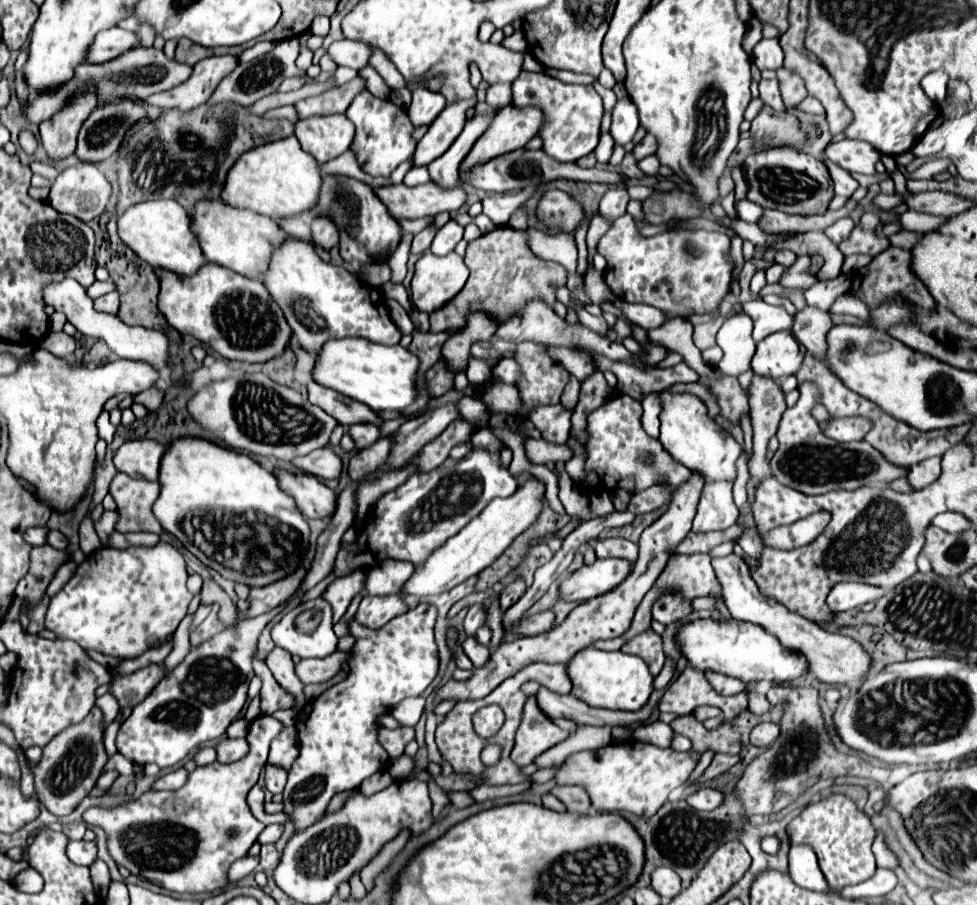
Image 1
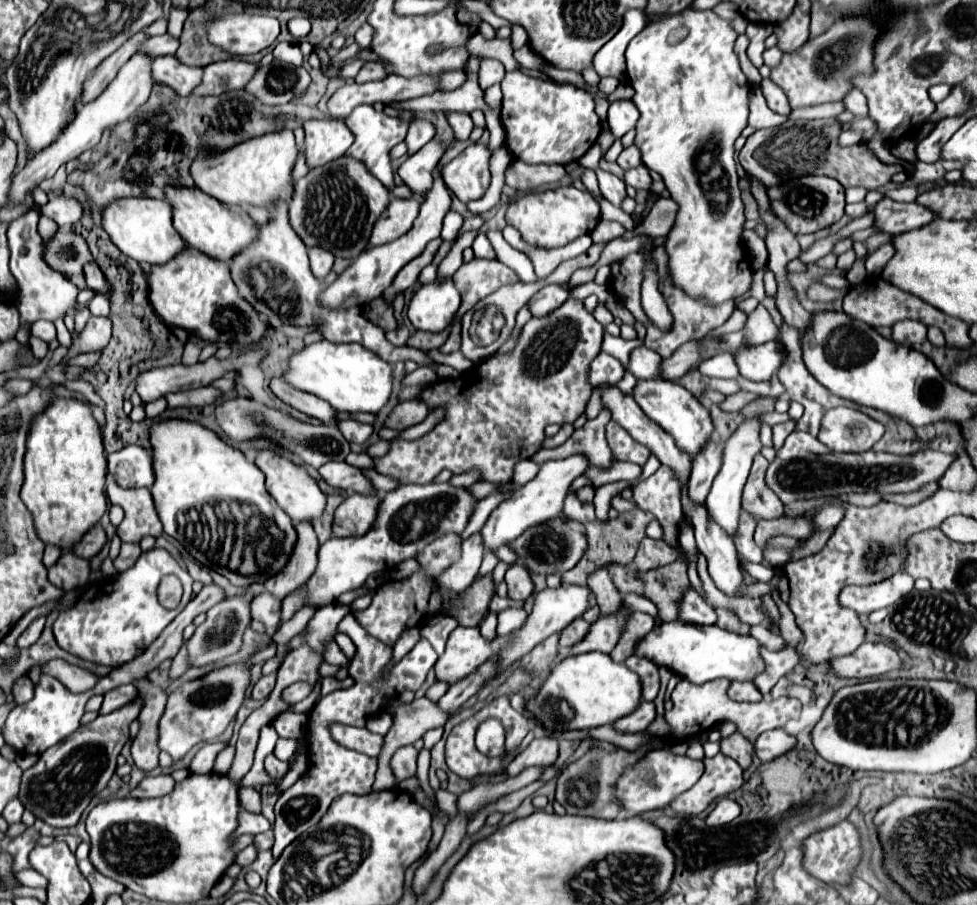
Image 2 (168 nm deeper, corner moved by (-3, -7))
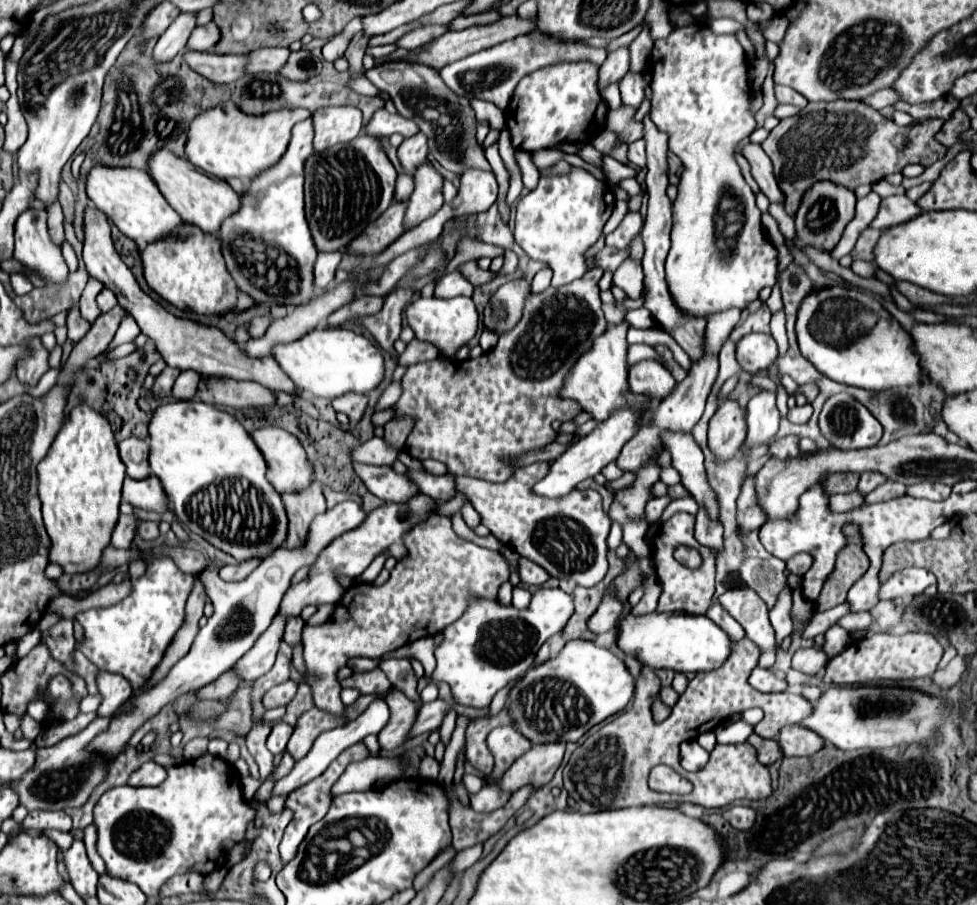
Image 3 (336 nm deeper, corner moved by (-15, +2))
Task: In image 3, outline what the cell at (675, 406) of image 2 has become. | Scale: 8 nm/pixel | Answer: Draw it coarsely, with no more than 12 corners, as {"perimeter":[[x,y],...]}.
{"perimeter":[[657,361],[629,367],[629,389],[665,399],[675,379]]}

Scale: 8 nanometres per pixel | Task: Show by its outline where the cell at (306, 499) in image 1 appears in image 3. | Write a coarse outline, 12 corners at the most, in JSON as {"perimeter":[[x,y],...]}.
{"perimeter":[[261,427],[251,439],[279,493],[309,487],[313,469],[297,437]]}

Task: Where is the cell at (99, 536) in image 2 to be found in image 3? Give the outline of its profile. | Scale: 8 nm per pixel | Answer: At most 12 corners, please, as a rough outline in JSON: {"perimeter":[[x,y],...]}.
{"perimeter":[[121,515],[111,545],[129,549],[139,519]]}

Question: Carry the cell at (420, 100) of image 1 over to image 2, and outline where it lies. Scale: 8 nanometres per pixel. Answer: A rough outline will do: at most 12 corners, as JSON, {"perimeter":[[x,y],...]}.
{"perimeter":[[427,118],[409,124],[409,156],[435,136],[435,124]]}

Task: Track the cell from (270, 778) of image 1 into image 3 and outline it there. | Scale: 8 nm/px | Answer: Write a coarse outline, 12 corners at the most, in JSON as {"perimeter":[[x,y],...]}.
{"perimeter":[[285,721],[275,723],[267,737],[273,755],[283,753],[293,727]]}

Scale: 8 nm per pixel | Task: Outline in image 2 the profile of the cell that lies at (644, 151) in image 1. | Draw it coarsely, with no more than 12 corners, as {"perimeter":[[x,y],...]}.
{"perimeter":[[637,146],[625,148],[617,164],[623,170],[641,164],[641,152]]}

